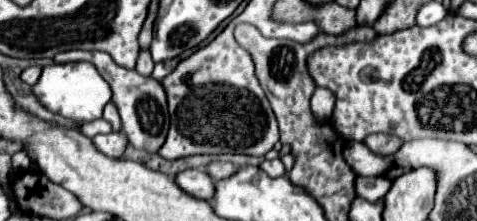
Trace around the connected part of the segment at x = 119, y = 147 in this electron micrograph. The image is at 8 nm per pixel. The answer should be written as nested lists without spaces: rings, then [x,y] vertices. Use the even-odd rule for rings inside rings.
[[[111,131],[107,135],[97,135],[93,137],[95,147],[101,149],[101,153],[109,155],[109,157],[121,157],[127,149],[127,135],[123,131]]]

